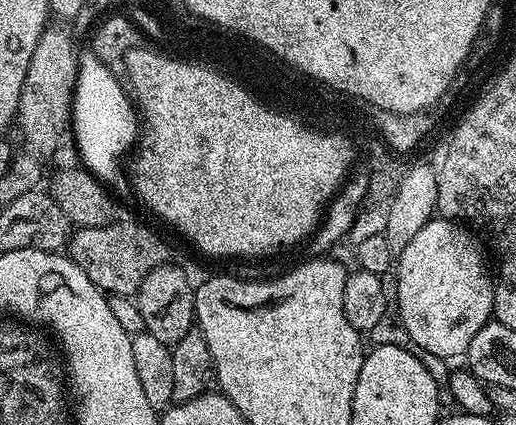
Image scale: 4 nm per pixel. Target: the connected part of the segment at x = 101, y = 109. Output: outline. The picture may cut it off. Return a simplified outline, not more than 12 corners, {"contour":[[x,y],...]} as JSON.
{"contour":[[93,56],[77,58],[72,136],[85,171],[128,197],[123,161],[139,139]]}

